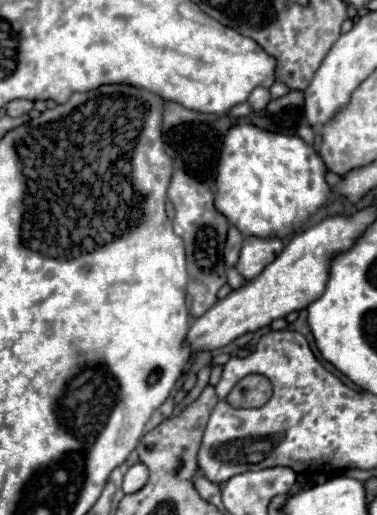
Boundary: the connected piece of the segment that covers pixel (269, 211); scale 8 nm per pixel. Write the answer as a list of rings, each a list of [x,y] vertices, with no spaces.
[[[237,124],[233,126],[223,140],[219,174],[217,174],[217,196],[215,208],[227,216],[227,220],[243,232],[243,236],[259,236],[259,238],[285,238],[297,232],[309,218],[327,204],[331,196],[331,186],[325,182],[327,166],[323,164],[319,152],[303,142],[297,135],[273,134],[261,130],[253,124]]]

